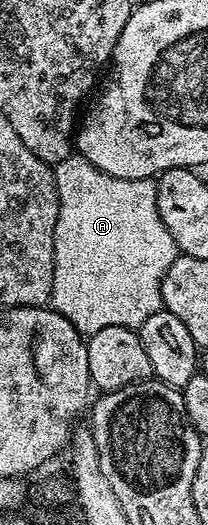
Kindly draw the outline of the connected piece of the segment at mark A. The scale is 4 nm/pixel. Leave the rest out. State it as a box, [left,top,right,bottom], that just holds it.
[50,153,178,337]

